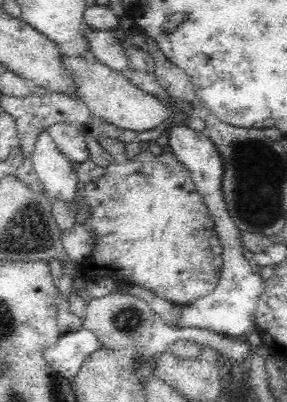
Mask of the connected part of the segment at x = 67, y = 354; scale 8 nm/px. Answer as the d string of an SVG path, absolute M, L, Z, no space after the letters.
M81 326L81 330L59 337L55 346L45 346L43 357L47 365L71 383L71 380L79 374L83 361L101 348L102 342L93 335L93 332Z

